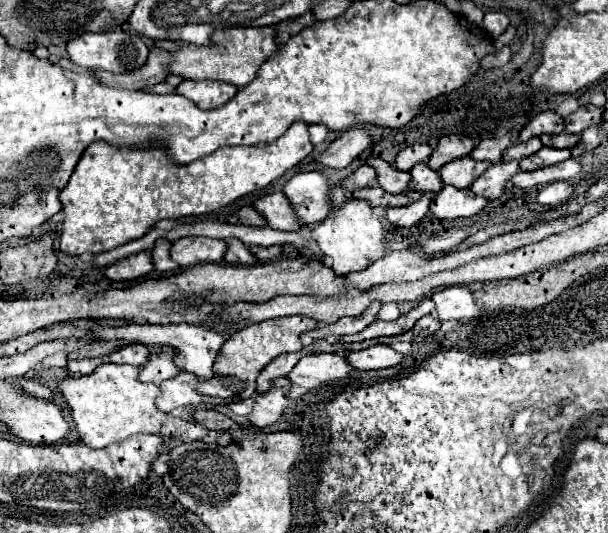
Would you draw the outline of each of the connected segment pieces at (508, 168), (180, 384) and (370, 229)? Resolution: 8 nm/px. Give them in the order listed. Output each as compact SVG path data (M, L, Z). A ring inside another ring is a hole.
M502 161L496 165L490 165L472 185L470 191L476 195L482 195L486 199L498 199L504 193L504 187L508 179L518 173L518 161Z
M180 371L180 375L160 383L160 395L156 397L156 407L164 413L184 407L184 405L198 405L202 401L202 395L196 391L196 385L200 381L194 375L188 375Z
M350 199L340 209L332 209L330 215L322 219L316 229L312 229L312 237L316 239L322 255L332 259L330 267L334 269L336 275L362 271L364 267L368 267L368 263L374 263L386 253L386 247L382 245L384 241L382 223L372 215L370 203L360 199Z

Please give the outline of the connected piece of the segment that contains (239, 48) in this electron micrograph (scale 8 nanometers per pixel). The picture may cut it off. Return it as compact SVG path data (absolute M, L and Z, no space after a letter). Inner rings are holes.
M228 27L214 31L210 45L188 45L180 43L178 51L172 51L170 75L180 75L182 79L214 79L224 83L234 83L236 87L248 85L260 65L278 51L278 43L274 39L274 27Z

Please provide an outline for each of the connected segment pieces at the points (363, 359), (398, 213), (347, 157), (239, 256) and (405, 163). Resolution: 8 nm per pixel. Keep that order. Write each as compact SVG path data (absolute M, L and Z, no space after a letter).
M374 345L364 351L350 351L346 353L346 359L354 369L384 369L398 365L404 355L392 351L386 345Z
M422 193L422 197L416 203L386 209L386 217L396 227L412 227L414 223L418 223L428 213L430 201L432 201L432 193Z
M350 129L344 131L330 147L316 157L316 163L322 163L330 169L344 169L370 145L370 137L364 129Z
M230 237L226 239L226 243L228 243L228 251L224 255L226 263L232 263L232 265L254 265L256 263L256 257L248 251L248 247L242 241Z
M410 145L410 147L406 147L398 153L396 167L400 171L410 171L414 165L418 165L422 161L428 161L430 153L432 153L430 145Z

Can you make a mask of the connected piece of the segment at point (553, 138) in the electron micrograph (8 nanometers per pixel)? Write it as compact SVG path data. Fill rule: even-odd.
M560 133L560 135L542 135L540 137L544 145L548 147L558 147L558 149L572 149L578 141L580 141L580 135L568 135L568 133Z

